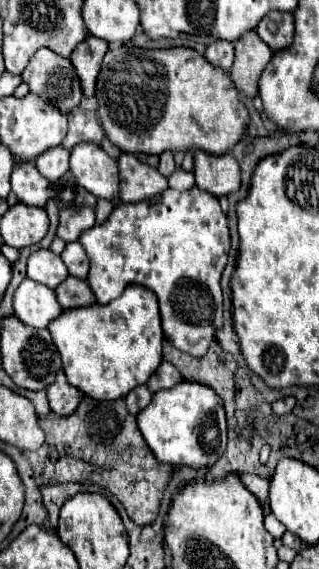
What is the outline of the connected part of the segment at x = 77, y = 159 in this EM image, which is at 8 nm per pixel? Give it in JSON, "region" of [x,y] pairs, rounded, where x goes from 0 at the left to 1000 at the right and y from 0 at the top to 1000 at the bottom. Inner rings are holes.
{"region":[[[238,253],[219,264],[219,302],[301,348],[370,348],[370,288],[307,253]]]}

